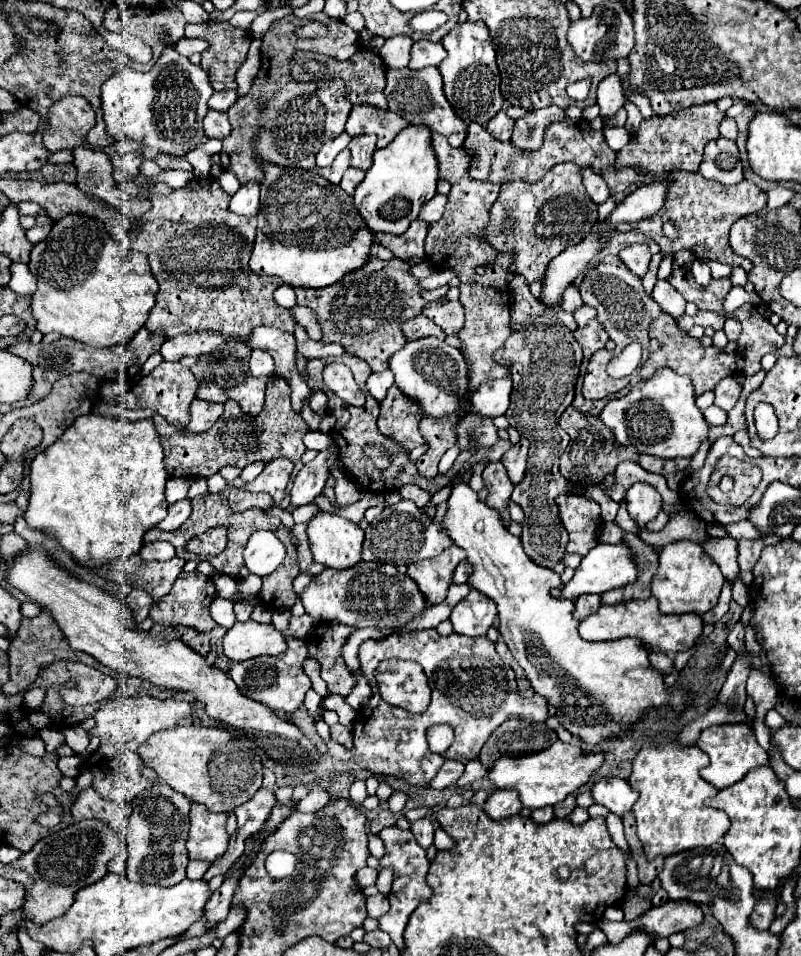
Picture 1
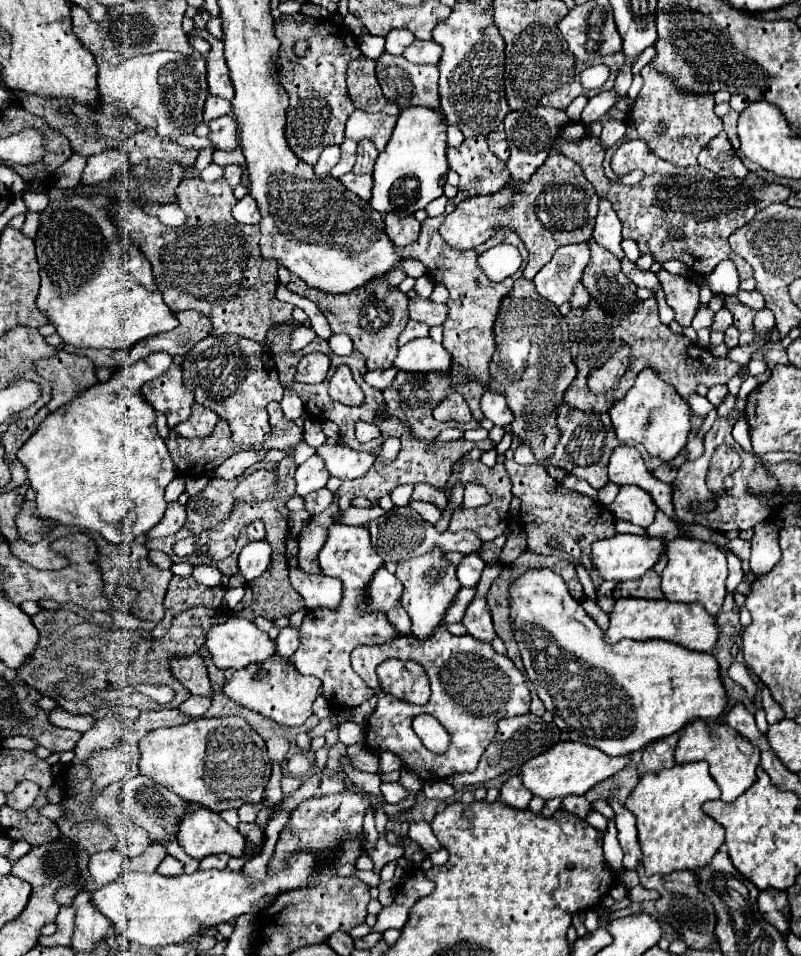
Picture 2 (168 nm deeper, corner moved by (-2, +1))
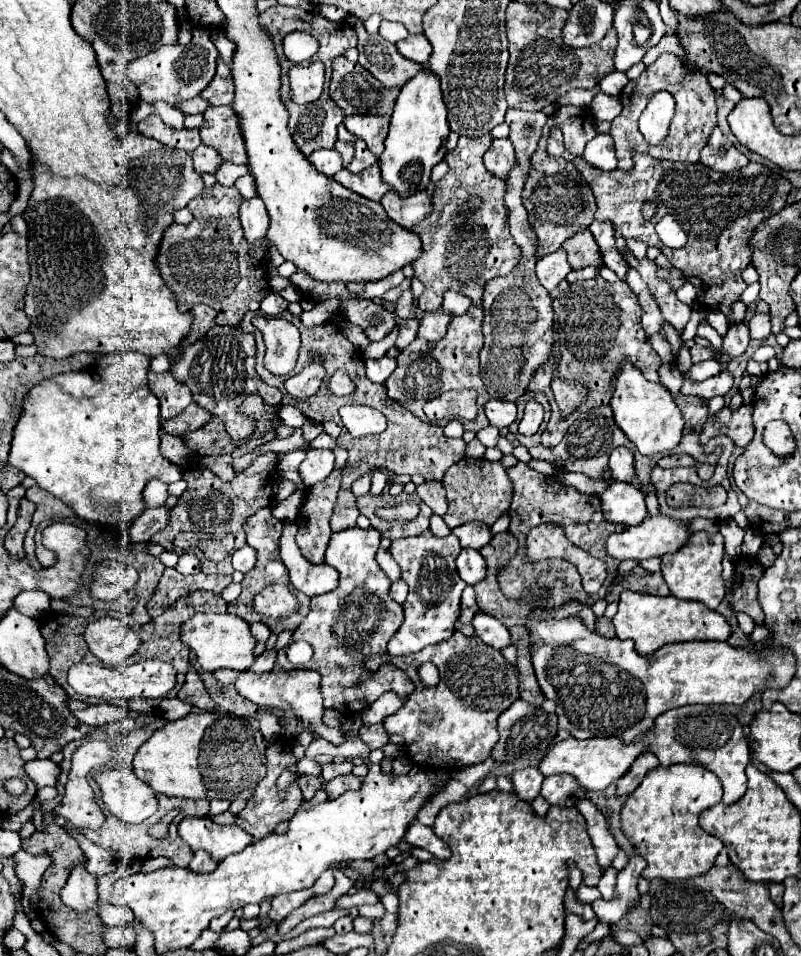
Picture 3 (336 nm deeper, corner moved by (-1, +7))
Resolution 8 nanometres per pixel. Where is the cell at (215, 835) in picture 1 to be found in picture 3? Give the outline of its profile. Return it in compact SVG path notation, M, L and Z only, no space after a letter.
M183 818L177 828L181 840L191 850L205 850L215 862L221 862L253 842L253 836L235 824L219 826L211 818Z

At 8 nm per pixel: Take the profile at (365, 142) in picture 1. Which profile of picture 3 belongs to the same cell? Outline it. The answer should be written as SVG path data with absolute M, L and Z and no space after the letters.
M357 140L355 142L355 156L353 156L351 164L347 166L347 170L357 174L357 172L361 172L373 164L377 164L377 156L373 156L373 152L369 152L369 148L365 146L363 140Z

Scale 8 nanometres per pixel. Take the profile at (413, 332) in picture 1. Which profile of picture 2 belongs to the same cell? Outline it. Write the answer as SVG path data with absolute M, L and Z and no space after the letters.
M408 320L408 326L402 330L402 334L398 338L398 346L404 346L406 342L410 342L414 338L420 338L420 336L428 336L428 334L430 334L430 326L426 326L424 322Z

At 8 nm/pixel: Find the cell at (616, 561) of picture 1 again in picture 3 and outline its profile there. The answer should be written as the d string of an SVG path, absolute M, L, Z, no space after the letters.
M657 514L657 516L647 516L641 524L629 526L621 534L611 534L607 538L605 548L607 548L607 554L617 560L645 560L645 558L663 556L667 552L677 552L689 540L689 536L691 536L689 522L675 520L665 514Z

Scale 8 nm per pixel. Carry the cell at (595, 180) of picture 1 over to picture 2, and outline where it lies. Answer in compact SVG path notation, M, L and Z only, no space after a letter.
M600 198L600 212L596 218L596 226L594 226L594 240L604 246L606 250L610 250L616 258L624 256L624 250L620 246L622 236L620 236L620 220L612 210L612 204L606 198Z

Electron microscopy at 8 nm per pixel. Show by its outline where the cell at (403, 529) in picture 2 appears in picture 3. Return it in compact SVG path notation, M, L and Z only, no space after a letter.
M477 520L457 526L455 536L459 538L463 548L473 548L473 550L481 550L493 538L491 526L485 522L477 522Z

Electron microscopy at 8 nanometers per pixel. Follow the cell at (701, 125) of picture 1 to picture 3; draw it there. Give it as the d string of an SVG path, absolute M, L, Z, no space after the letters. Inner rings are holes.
M661 54L651 66L647 66L641 76L637 78L635 86L633 82L629 82L623 92L621 92L621 104L623 104L623 112L611 122L611 138L615 142L615 152L617 152L617 160L619 160L619 168L629 168L629 150L631 152L641 152L641 154L649 154L657 160L679 160L679 162L699 162L699 152L703 150L703 146L707 144L709 132L717 126L717 106L715 106L715 92L707 82L707 76L703 72L699 74L687 74L687 70L683 68L681 58L673 56L673 54ZM659 90L667 90L675 96L675 116L671 120L669 126L669 134L667 138L657 144L651 146L643 140L639 128L637 128L637 120L641 116L641 112L645 110L647 102L651 100L651 96Z

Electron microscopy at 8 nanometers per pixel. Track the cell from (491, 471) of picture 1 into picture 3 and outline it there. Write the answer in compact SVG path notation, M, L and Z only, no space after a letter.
M463 458L447 470L441 482L447 490L447 502L449 502L449 510L443 516L447 526L461 526L471 520L485 520L493 524L511 506L513 484L501 462L489 462L485 458L479 458L479 460Z

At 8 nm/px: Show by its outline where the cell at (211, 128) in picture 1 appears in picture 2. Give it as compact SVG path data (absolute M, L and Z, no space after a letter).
M222 116L210 122L210 134L208 138L214 142L220 150L234 150L236 148L236 124L232 116Z

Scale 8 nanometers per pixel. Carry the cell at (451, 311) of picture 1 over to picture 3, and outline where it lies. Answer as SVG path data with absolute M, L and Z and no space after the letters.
M405 290L405 292L397 298L393 314L399 316L399 318L411 318L411 316L415 316L415 310L413 310L413 294L411 294L411 290Z

